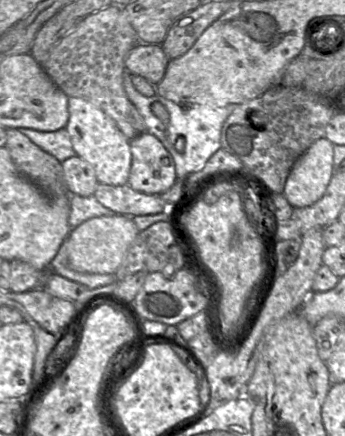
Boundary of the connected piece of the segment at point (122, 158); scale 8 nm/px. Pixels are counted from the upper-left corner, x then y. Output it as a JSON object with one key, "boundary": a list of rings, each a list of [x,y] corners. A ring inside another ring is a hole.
{"boundary":[[[77,97],[68,99],[69,120],[65,127],[77,156],[95,170],[99,184],[121,186],[128,183],[131,152],[130,140],[120,131],[115,121],[90,102]]]}

